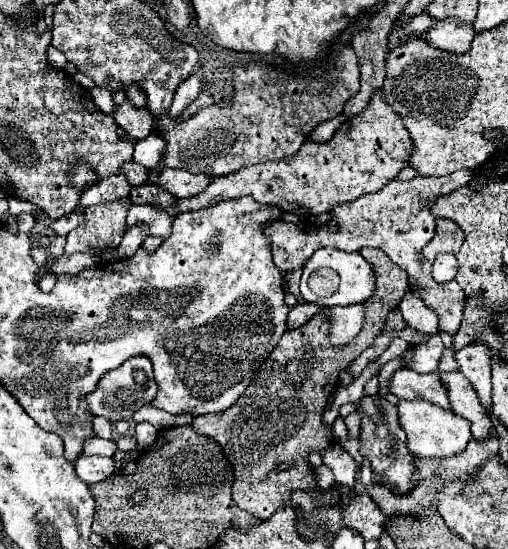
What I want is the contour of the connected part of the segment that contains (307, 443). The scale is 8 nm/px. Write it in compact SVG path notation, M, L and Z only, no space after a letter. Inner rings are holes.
M365 247L360 253L369 264L376 264L377 271L373 271L375 293L363 301L365 323L359 335L345 345L333 347L329 341L329 317L323 313L313 315L303 327L283 333L277 349L265 359L249 387L243 391L243 397L239 397L227 413L195 417L191 423L195 433L211 437L221 445L235 473L233 499L243 511L257 519L267 519L281 505L289 505L295 489L319 489L313 469L301 465L309 451L323 451L335 443L331 429L323 423L323 411L331 393L339 387L339 373L373 345L373 339L385 327L387 313L399 305L403 293L409 289L407 271L395 267L383 251ZM287 461L297 467L277 471L277 465Z

